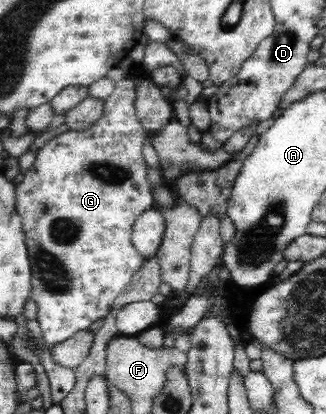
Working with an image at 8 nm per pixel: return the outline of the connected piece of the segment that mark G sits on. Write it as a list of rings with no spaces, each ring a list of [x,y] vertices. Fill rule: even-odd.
[[[127,65],[128,74],[126,77],[115,83],[114,92],[105,100],[103,106],[103,116],[85,131],[67,131],[56,138],[51,138],[42,148],[38,148],[37,158],[31,169],[25,172],[23,181],[16,187],[16,211],[20,214],[24,232],[25,241],[30,258],[30,269],[32,274],[32,292],[31,298],[35,300],[38,308],[38,321],[42,331],[42,336],[47,346],[59,345],[60,342],[71,338],[75,333],[86,330],[97,320],[105,318],[115,298],[127,288],[133,274],[143,266],[143,257],[135,250],[131,241],[132,227],[136,218],[153,208],[154,198],[151,194],[149,182],[147,182],[147,166],[142,156],[144,141],[149,136],[148,131],[141,125],[137,119],[135,111],[135,98],[137,96],[136,78],[143,75],[138,66]]]

